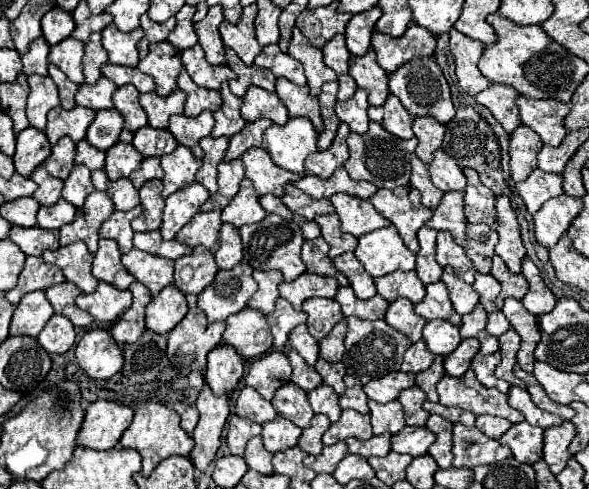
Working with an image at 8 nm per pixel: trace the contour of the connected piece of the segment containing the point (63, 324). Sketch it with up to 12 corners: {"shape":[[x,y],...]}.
{"shape":[[54,314],[38,336],[50,354],[64,354],[76,342],[74,324]]}

